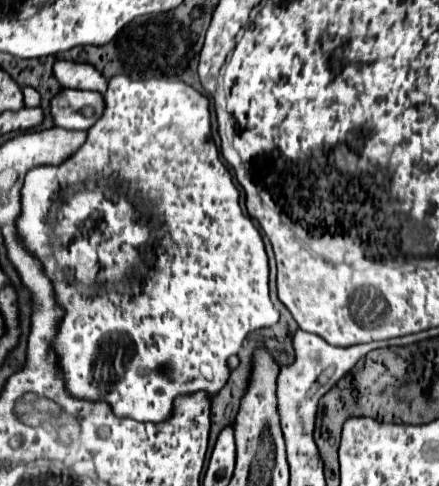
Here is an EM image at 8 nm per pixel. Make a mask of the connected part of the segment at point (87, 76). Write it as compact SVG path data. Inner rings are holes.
M56 61L54 77L62 87L68 89L88 89L88 91L106 91L106 77L102 77L92 65L88 63L72 63L72 61Z

